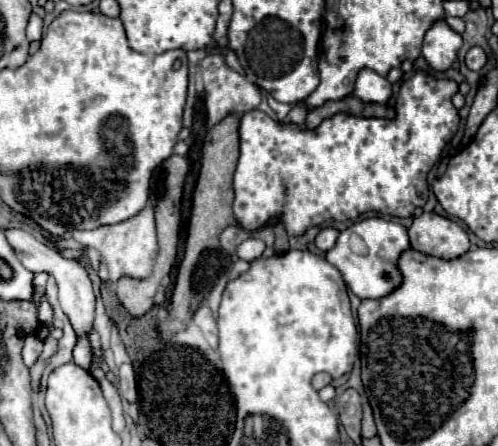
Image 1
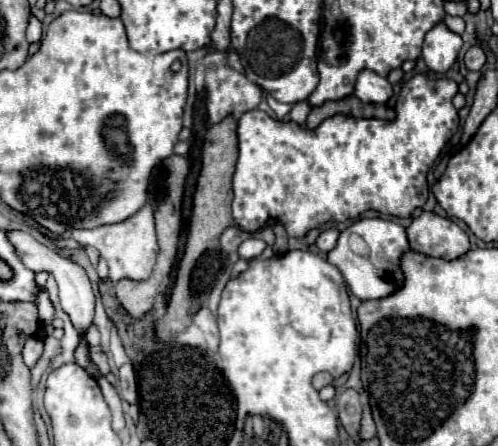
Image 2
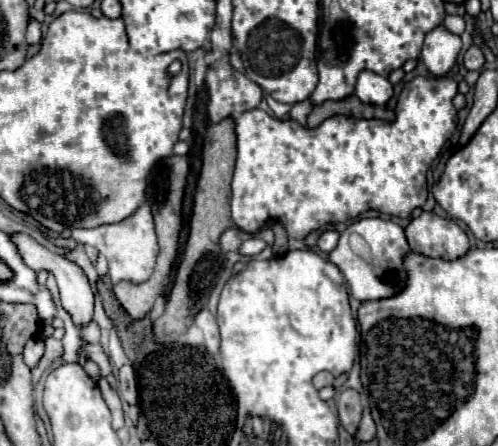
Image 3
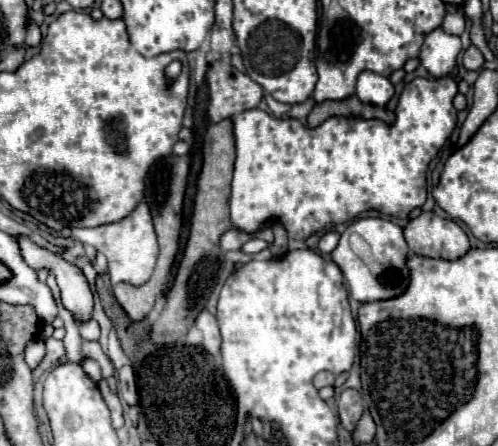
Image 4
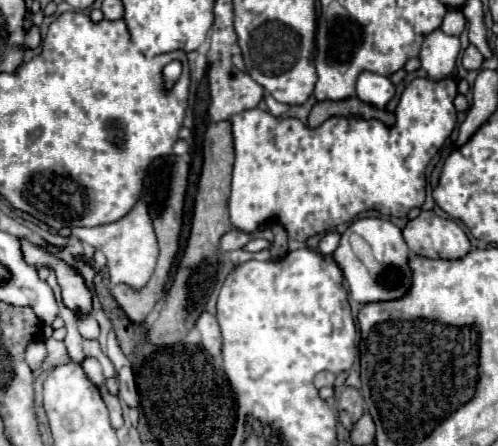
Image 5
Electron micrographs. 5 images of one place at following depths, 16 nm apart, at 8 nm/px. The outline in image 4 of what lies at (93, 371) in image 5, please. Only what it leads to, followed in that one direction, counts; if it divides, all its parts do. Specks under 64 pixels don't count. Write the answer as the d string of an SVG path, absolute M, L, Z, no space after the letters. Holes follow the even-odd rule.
M86 358L86 360L82 362L82 368L84 368L84 372L88 374L88 378L90 378L94 384L100 384L100 382L104 380L104 376L102 376L102 372L100 372L100 364L98 364L96 360Z

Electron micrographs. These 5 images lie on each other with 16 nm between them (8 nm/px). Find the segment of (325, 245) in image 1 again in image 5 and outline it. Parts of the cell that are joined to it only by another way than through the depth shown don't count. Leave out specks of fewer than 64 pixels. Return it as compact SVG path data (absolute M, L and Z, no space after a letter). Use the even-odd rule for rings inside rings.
M328 232L328 234L322 238L322 242L320 242L320 252L322 252L324 256L332 256L334 250L338 248L338 244L340 244L340 234L338 234L338 232Z

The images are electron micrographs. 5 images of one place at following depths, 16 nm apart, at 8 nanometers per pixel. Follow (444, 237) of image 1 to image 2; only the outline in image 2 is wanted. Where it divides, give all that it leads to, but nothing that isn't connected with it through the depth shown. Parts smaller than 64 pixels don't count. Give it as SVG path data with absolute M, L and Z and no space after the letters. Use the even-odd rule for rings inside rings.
M422 212L406 228L410 250L444 260L456 260L468 252L468 234L450 218Z

